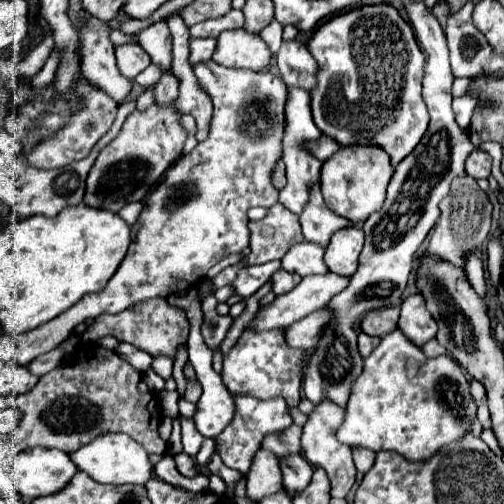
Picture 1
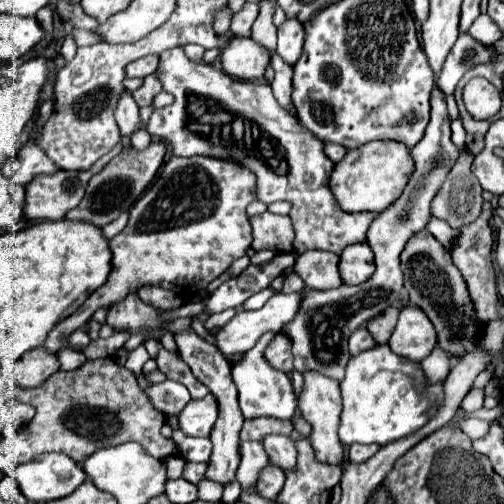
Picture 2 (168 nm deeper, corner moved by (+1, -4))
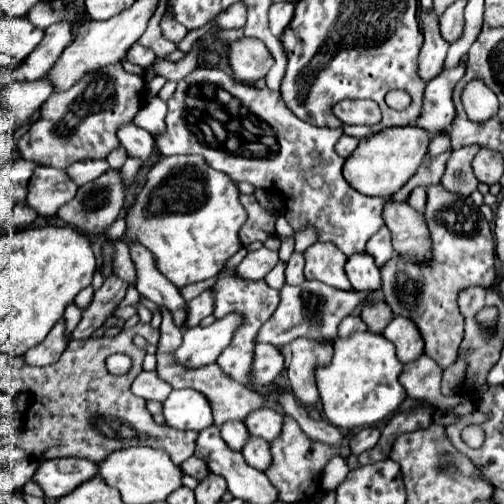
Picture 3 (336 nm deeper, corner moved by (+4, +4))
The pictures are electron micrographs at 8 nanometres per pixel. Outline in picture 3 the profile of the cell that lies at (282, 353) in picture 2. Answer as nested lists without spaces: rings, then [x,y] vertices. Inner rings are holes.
[[[257,344],[253,362],[253,376],[257,384],[273,382],[283,370],[283,360],[285,360],[283,354],[273,344]]]

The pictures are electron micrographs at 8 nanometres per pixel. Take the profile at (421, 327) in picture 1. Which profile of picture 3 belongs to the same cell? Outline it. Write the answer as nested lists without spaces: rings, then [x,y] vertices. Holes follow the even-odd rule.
[[[395,316],[391,324],[383,330],[383,336],[395,344],[397,358],[403,364],[413,362],[423,354],[423,338],[411,318]]]

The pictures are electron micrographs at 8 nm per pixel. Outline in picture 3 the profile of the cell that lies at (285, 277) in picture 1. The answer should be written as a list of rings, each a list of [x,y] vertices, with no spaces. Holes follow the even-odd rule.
[[[293,252],[291,260],[287,262],[287,268],[285,268],[285,282],[287,282],[287,284],[303,284],[303,282],[305,282],[303,264],[305,264],[303,254]]]

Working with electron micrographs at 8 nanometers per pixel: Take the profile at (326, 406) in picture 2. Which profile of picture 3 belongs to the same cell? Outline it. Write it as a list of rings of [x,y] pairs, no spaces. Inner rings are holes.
[[[293,340],[291,350],[293,358],[287,370],[291,392],[303,406],[313,406],[319,402],[315,372],[331,364],[333,346],[313,344],[311,340]]]

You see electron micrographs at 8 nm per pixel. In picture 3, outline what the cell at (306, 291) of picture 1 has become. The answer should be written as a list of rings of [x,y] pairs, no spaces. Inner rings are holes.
[[[231,312],[211,326],[195,326],[183,332],[183,344],[175,352],[177,362],[199,368],[205,364],[213,364],[217,356],[233,342],[237,328],[243,324],[243,316],[239,312]]]

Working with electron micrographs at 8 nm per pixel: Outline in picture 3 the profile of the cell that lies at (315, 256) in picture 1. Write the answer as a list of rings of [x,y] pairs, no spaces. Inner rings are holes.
[[[313,244],[305,250],[305,278],[319,280],[329,286],[351,290],[351,284],[343,272],[347,256],[335,248],[335,244]]]

